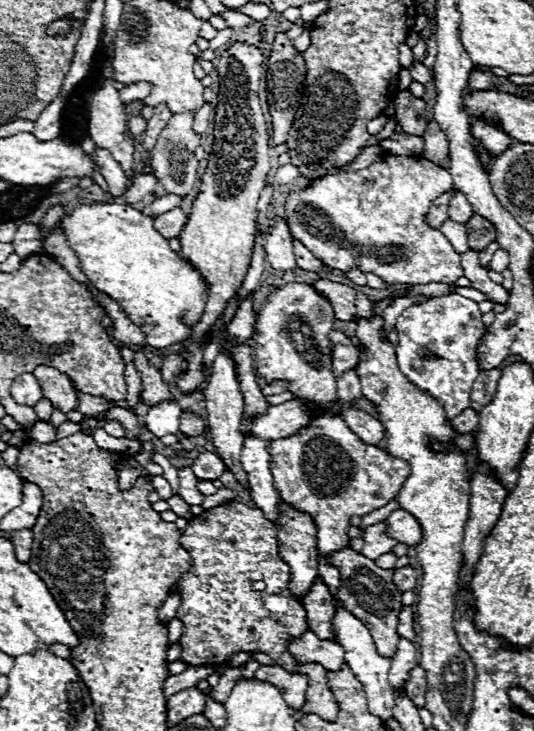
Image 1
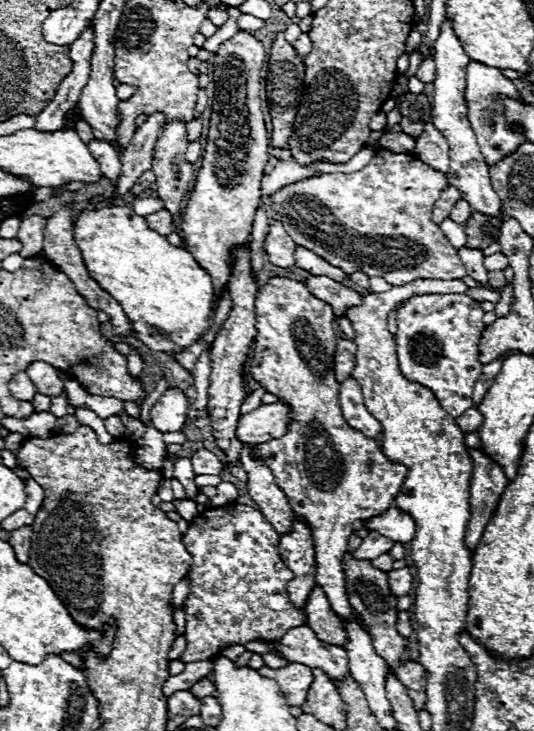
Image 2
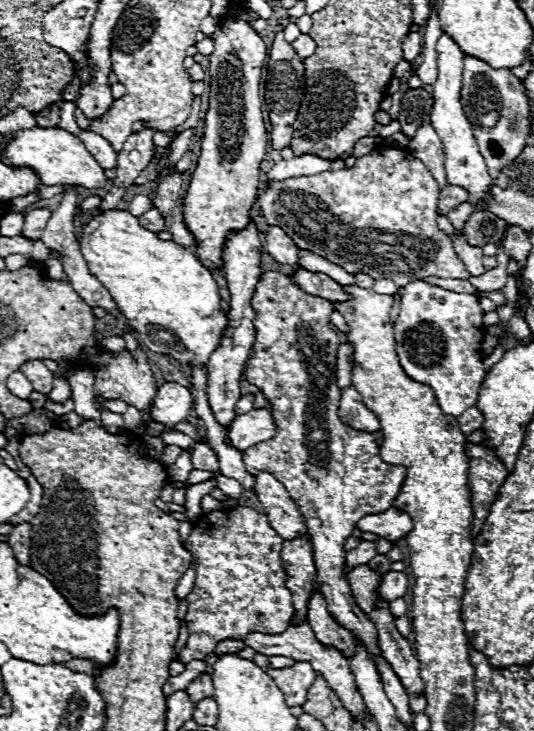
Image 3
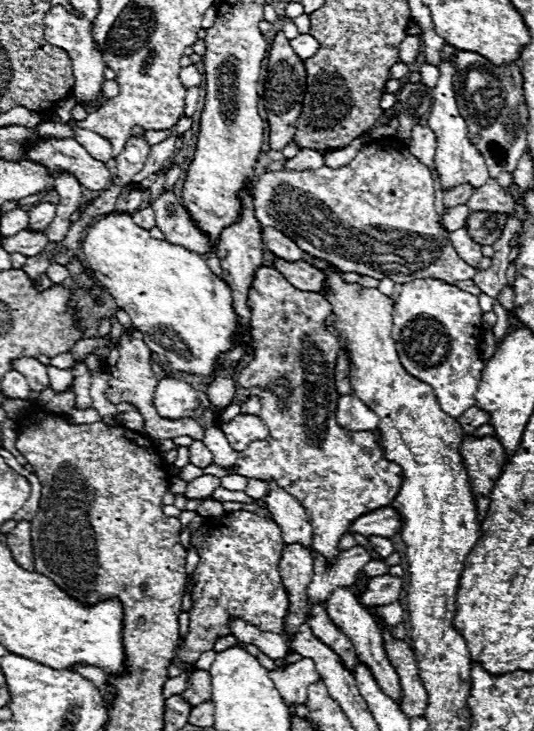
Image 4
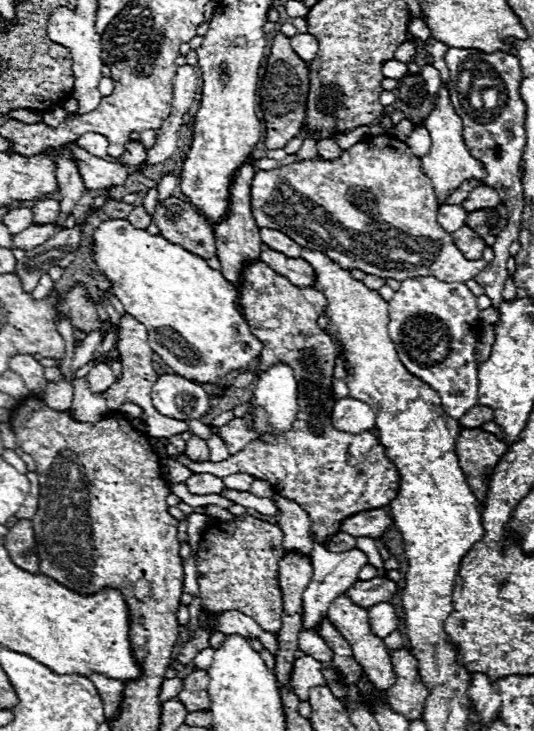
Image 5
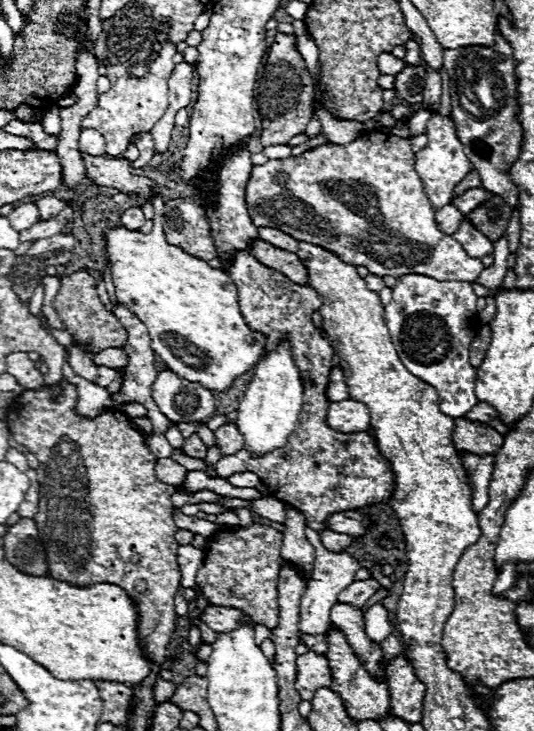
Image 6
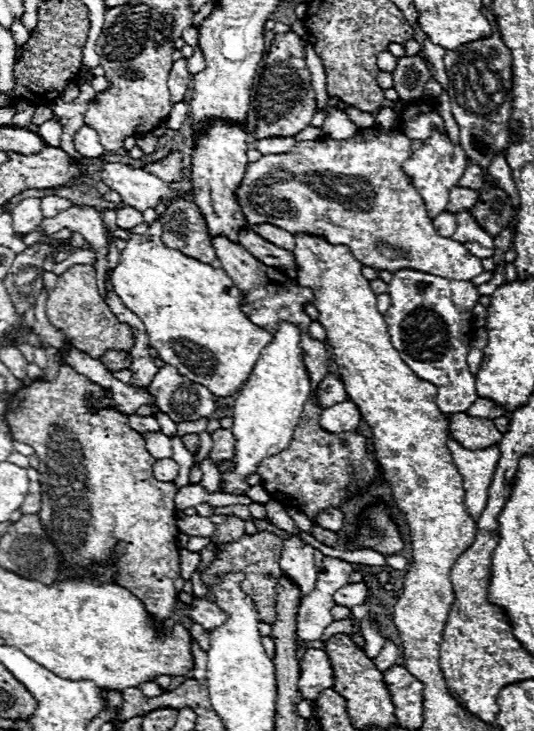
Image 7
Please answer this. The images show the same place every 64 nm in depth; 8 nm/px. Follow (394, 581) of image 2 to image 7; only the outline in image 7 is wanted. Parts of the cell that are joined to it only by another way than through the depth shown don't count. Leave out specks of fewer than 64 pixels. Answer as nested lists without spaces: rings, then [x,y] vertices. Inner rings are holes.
[[[346,584],[346,588],[334,592],[334,602],[342,604],[342,606],[358,606],[364,602],[364,598],[368,596],[368,586],[366,584]]]

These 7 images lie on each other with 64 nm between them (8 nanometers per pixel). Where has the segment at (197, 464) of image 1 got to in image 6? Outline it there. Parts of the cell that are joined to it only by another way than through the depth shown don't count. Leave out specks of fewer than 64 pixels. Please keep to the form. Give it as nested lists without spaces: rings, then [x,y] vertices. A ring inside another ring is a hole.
[[[192,434],[190,438],[184,438],[182,450],[184,450],[184,454],[188,454],[192,458],[200,458],[200,460],[206,456],[206,446],[202,444],[202,440],[196,434]]]

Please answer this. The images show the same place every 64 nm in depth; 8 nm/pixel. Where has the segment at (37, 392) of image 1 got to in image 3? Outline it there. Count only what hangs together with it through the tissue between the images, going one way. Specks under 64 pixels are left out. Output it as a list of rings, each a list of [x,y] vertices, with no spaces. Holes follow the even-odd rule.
[[[12,372],[10,376],[8,376],[8,380],[6,380],[6,388],[10,390],[10,394],[14,394],[14,396],[18,396],[18,398],[22,398],[22,400],[28,400],[28,396],[32,394],[32,384],[28,382],[28,378],[22,374],[22,372]]]

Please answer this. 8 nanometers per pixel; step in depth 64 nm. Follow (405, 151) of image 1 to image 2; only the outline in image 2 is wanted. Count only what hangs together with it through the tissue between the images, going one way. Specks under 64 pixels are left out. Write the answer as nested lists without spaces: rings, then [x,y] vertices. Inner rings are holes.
[[[388,132],[384,134],[380,140],[378,140],[378,146],[380,148],[386,148],[390,152],[402,152],[402,154],[408,154],[412,152],[414,148],[414,138],[412,136],[406,136],[404,132]]]

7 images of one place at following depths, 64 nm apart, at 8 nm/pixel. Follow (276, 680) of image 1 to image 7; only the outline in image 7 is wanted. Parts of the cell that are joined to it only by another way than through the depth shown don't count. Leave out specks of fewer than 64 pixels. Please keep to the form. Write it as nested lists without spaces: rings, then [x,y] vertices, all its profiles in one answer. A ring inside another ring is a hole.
[[[310,650],[306,652],[304,660],[300,662],[300,682],[298,682],[302,696],[308,700],[316,700],[318,692],[334,686],[334,670],[330,658],[324,650]]]

